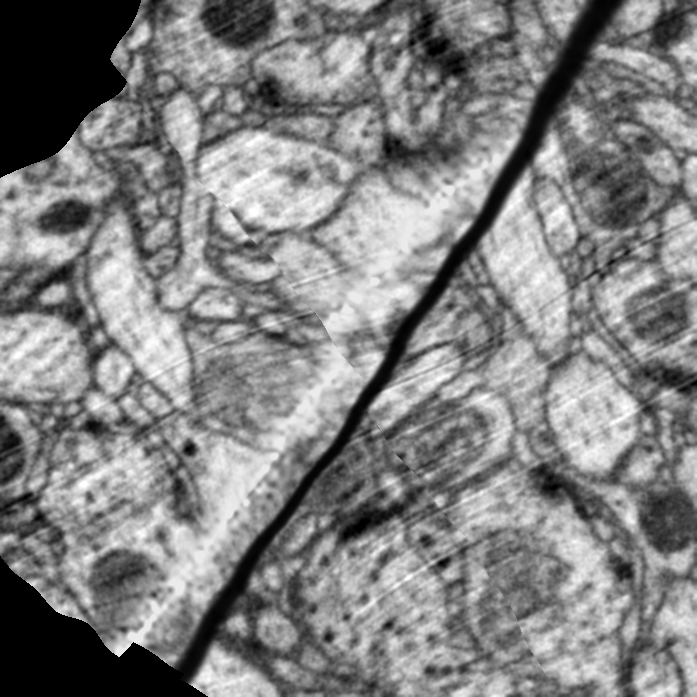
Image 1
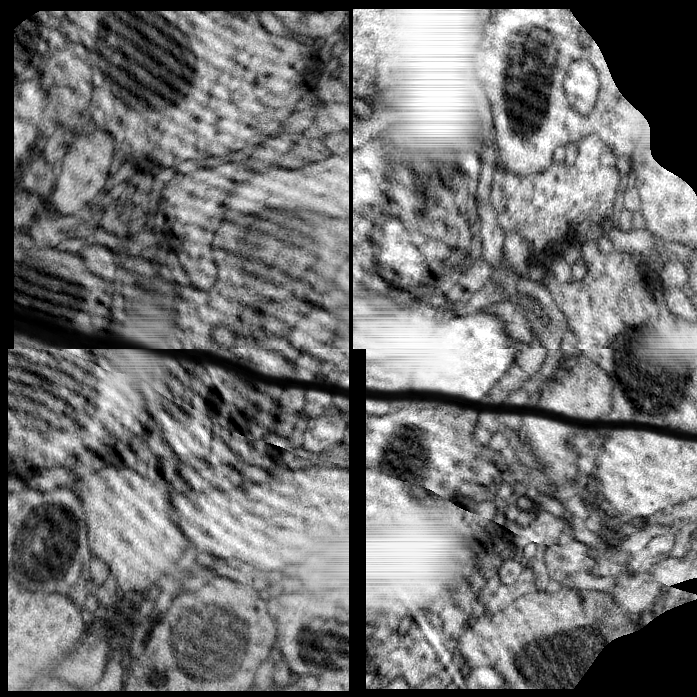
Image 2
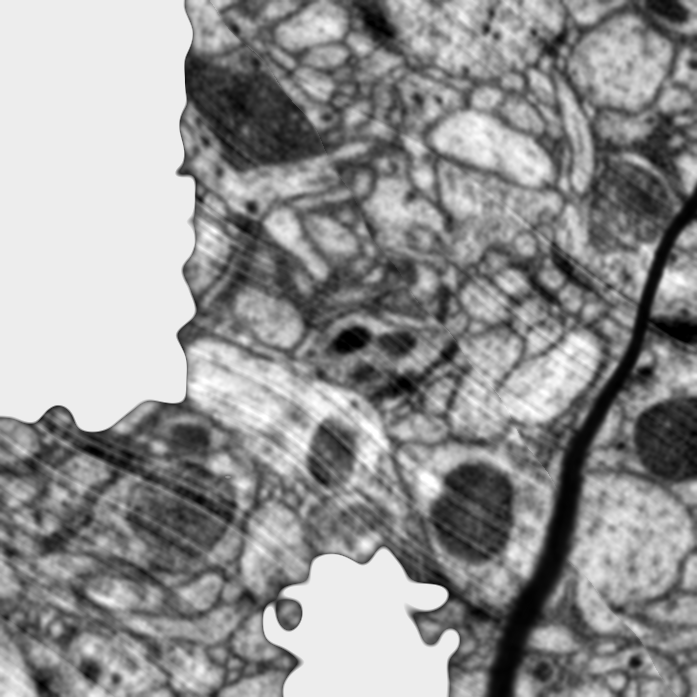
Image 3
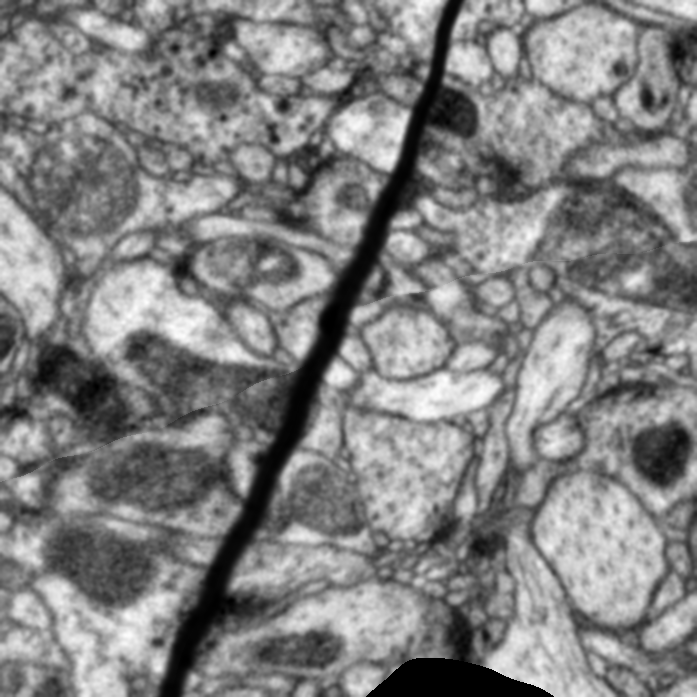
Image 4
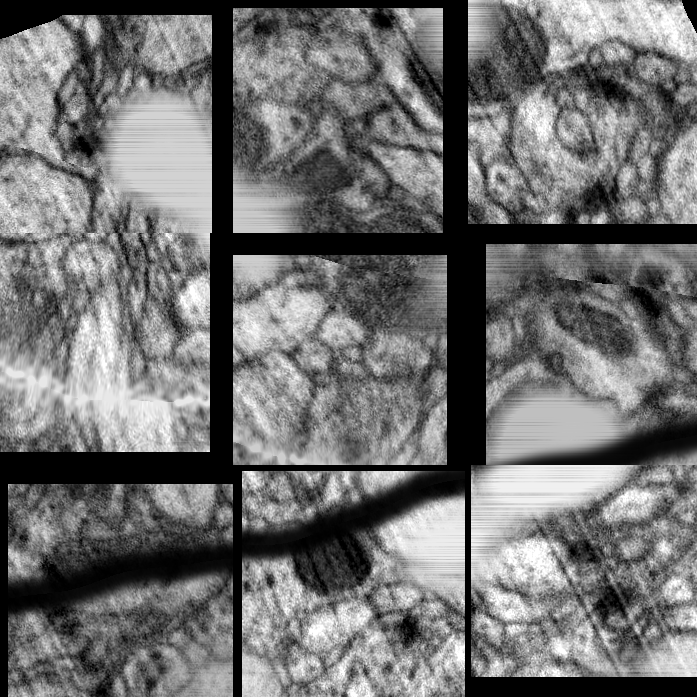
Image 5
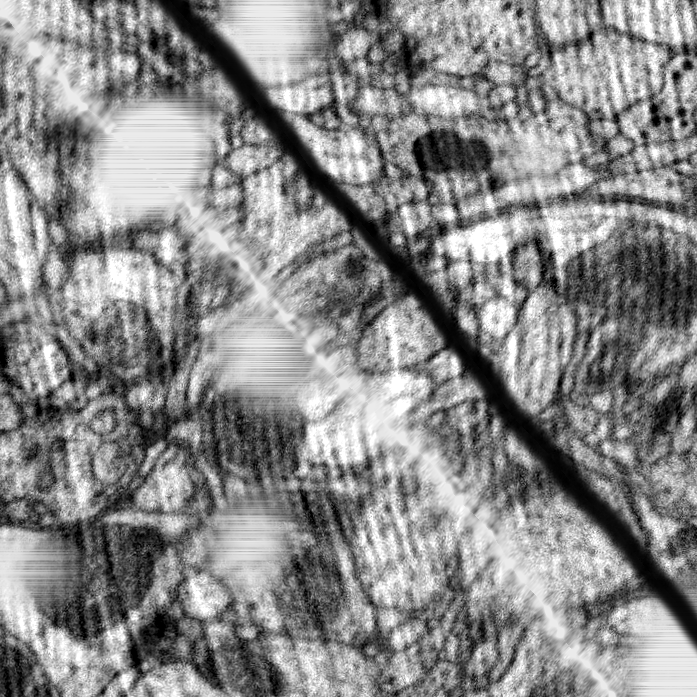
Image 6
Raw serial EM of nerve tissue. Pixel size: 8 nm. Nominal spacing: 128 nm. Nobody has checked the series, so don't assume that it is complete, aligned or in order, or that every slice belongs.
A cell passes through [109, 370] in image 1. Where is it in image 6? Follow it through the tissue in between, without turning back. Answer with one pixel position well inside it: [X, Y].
[441, 101]

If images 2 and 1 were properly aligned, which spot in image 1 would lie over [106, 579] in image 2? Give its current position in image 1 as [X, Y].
[659, 442]

